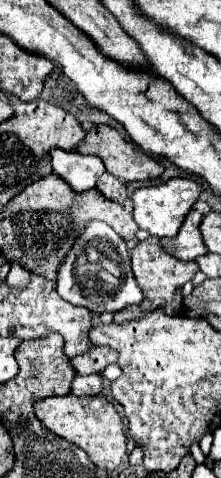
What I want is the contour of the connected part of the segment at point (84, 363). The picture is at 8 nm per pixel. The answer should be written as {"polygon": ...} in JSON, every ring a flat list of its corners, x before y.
{"polygon":[[92,345,88,352,70,358,72,366,76,366,76,374,100,372,102,368,106,368,108,364,114,364,116,360,118,360,116,350,96,345]]}

